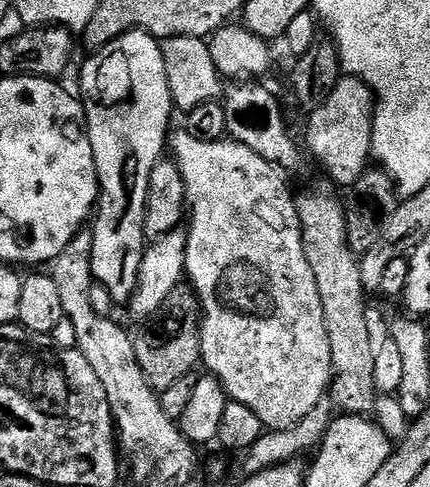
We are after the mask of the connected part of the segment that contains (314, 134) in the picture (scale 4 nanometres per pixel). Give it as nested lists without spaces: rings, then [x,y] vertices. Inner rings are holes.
[[[344,75],[331,87],[331,91],[312,112],[315,113],[307,124],[306,151],[308,153],[311,151],[315,155],[316,162],[327,171],[326,179],[332,185],[354,186],[359,181],[359,175],[367,171],[369,161],[372,159],[374,95],[366,84],[356,80],[354,76]]]

